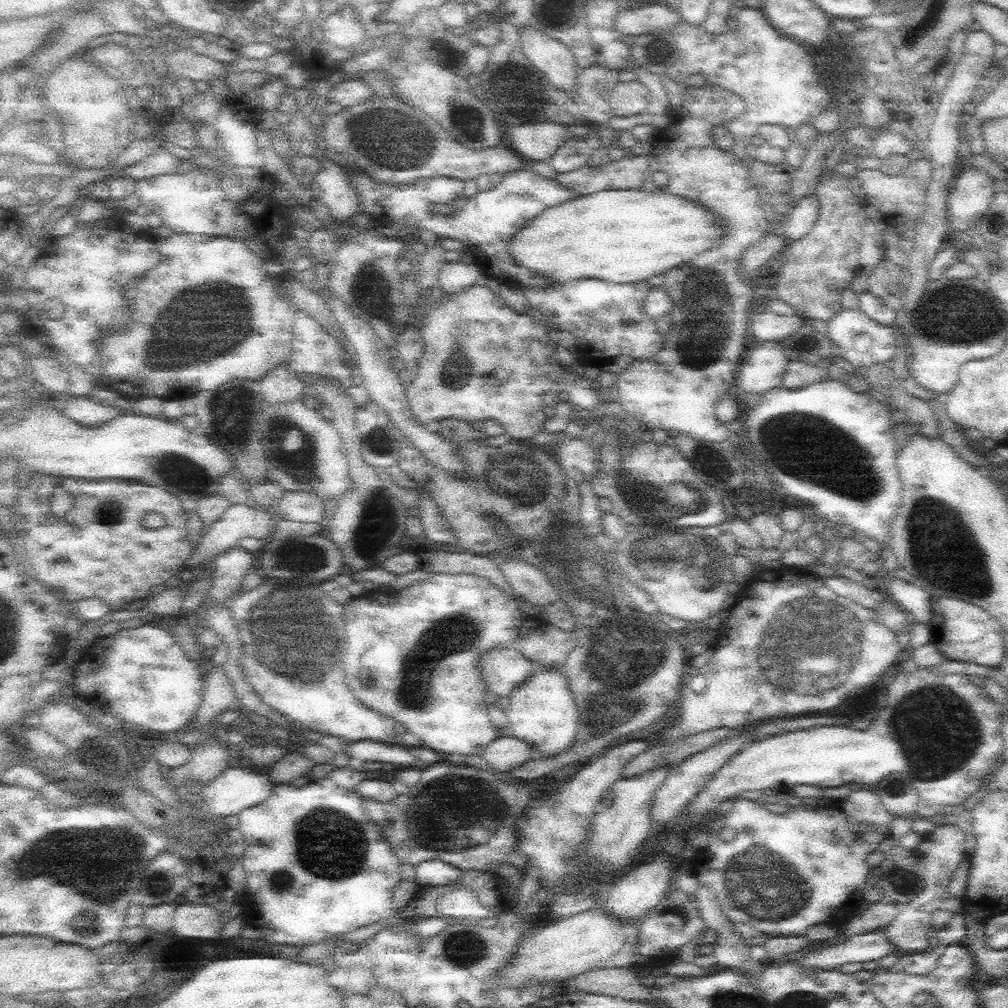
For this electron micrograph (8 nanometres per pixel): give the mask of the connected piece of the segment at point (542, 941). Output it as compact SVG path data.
M592 908L592 910L563 918L552 926L528 930L519 939L516 953L511 960L500 969L498 980L504 980L504 988L520 988L532 980L538 981L541 985L544 985L544 982L573 983L581 973L599 968L640 968L642 964L646 964L638 950L641 922L643 918L638 923L620 923L617 919L608 917L603 908Z

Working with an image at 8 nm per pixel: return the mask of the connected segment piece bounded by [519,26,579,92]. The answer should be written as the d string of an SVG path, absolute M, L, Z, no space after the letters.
M526 26L520 34L520 42L527 60L562 92L576 88L579 65L569 46L558 36L550 36Z

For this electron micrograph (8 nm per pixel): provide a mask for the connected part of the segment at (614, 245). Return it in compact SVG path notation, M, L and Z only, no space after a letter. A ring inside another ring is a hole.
M601 190L550 207L512 235L508 252L518 266L526 266L560 285L584 278L626 284L667 273L670 268L686 264L710 246L720 245L720 234L726 229L724 222L716 220L714 214L708 214L704 206L664 194L664 190L658 194L646 194L640 190Z

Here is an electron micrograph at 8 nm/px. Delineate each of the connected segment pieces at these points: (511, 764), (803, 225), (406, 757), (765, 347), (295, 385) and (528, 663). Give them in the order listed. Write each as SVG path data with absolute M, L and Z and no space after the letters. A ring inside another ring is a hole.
M499 736L481 756L498 772L509 772L532 759L535 751L528 742L516 736Z
M816 192L798 201L794 205L793 212L789 214L788 222L783 226L785 236L793 241L804 237L816 224L819 211L820 201L816 197Z
M359 740L348 743L346 752L356 761L356 764L359 762L391 762L412 767L420 763L420 758L416 756L416 748L406 750L396 742L390 745L384 742L374 742L374 740Z
M780 341L767 342L748 352L738 369L737 380L740 384L735 388L736 393L744 398L744 394L764 395L780 387L788 361ZM740 388L744 392L740 392Z
M287 362L278 364L261 379L261 396L266 403L280 405L301 399L306 383L288 370Z
M518 641L482 654L478 663L489 691L499 697L510 697L535 670L534 662L522 654Z

